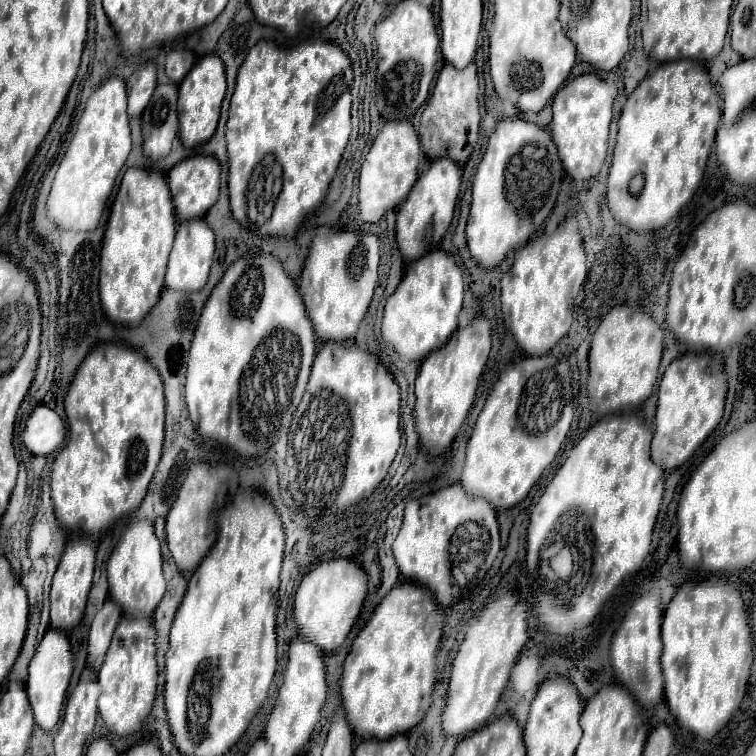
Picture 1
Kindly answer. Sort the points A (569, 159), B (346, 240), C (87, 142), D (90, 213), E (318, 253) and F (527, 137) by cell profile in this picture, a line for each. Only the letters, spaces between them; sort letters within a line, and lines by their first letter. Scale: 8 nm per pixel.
A
B E
C D
F

